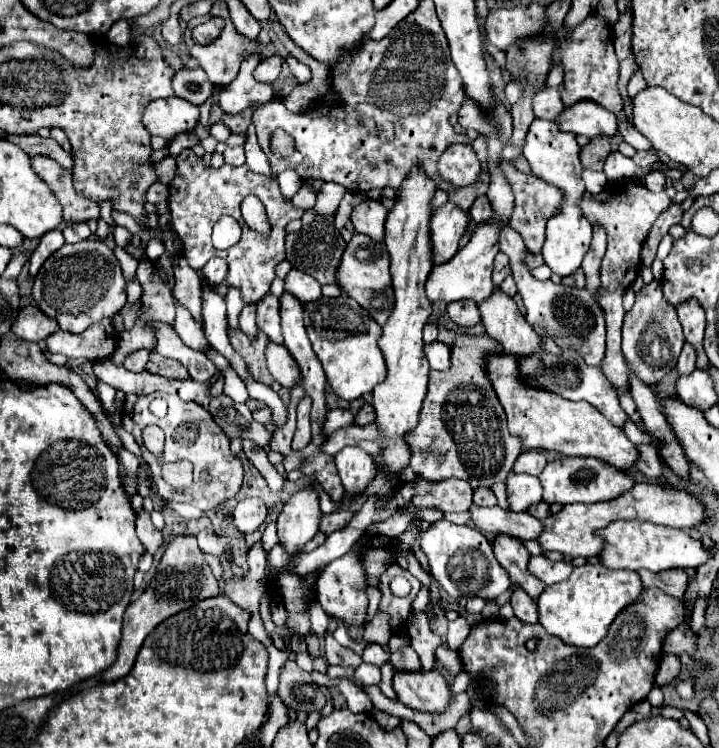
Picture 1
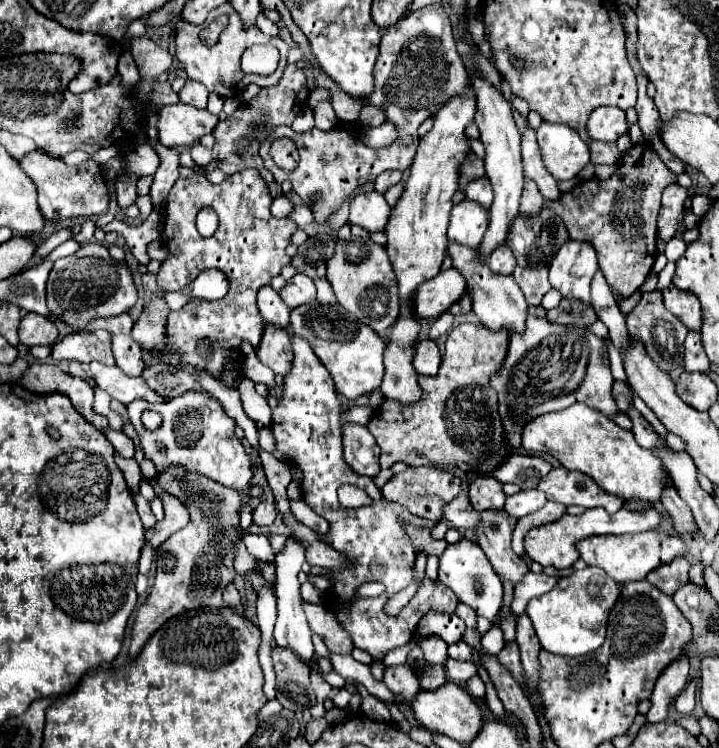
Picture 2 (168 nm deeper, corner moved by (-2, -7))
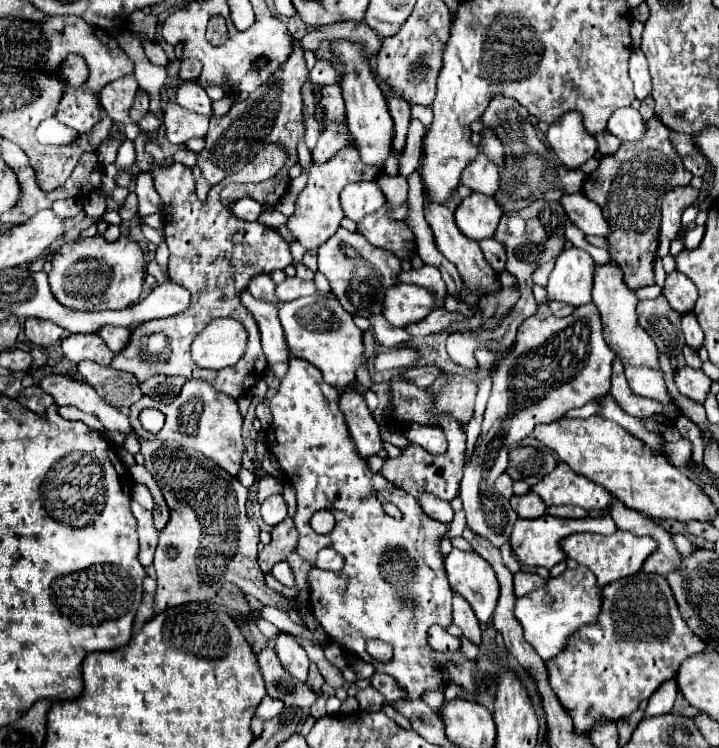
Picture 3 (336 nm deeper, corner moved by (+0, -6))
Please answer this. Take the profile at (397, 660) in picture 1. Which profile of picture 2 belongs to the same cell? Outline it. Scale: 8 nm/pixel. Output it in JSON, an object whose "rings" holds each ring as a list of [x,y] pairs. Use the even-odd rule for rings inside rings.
{"rings":[[[399,665],[399,667],[387,667],[383,675],[383,683],[393,691],[395,695],[401,695],[403,699],[415,699],[419,689],[417,673],[411,665]]]}

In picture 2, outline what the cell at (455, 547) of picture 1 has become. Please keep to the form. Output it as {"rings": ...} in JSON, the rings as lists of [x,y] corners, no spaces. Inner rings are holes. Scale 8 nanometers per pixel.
{"rings":[[[461,539],[455,545],[449,545],[445,553],[439,557],[439,581],[445,583],[461,603],[469,605],[477,615],[487,617],[493,621],[493,617],[499,613],[503,603],[503,585],[499,575],[493,571],[491,563],[487,563],[487,557],[483,555],[481,547],[475,541]]]}

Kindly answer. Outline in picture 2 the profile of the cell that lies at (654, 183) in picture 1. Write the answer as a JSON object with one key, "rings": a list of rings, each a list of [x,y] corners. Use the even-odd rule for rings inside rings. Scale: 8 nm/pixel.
{"rings":[[[673,185],[663,191],[663,203],[661,213],[657,221],[657,237],[659,241],[671,241],[681,225],[683,211],[685,211],[685,199],[689,197],[689,189]]]}

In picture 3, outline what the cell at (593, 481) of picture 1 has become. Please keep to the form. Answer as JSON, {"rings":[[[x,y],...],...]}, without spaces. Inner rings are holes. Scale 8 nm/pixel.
{"rings":[[[559,462],[557,468],[531,490],[537,492],[547,506],[573,504],[585,510],[609,510],[613,502],[613,496],[603,486],[575,476],[565,462]]]}

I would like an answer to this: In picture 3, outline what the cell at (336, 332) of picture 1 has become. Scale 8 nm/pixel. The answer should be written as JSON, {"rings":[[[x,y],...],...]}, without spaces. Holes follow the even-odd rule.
{"rings":[[[311,294],[305,298],[297,298],[291,302],[283,302],[279,306],[279,320],[285,330],[285,340],[289,350],[297,358],[309,360],[317,366],[327,384],[337,390],[351,388],[355,380],[355,372],[359,366],[369,366],[365,358],[365,332],[359,330],[353,322],[353,316],[343,310],[343,306],[335,298],[325,298],[323,294]]]}

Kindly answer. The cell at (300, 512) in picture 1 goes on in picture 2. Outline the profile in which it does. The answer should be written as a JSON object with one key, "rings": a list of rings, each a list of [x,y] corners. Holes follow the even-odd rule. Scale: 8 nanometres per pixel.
{"rings":[[[289,537],[285,549],[275,557],[275,565],[277,565],[277,581],[275,581],[275,595],[277,595],[277,623],[275,623],[275,631],[273,631],[273,639],[277,647],[283,649],[291,649],[299,661],[311,661],[315,657],[313,651],[313,643],[311,643],[311,629],[307,625],[303,607],[301,607],[301,593],[299,593],[299,571],[301,565],[305,563],[305,549],[299,541],[295,541],[293,537]]]}

